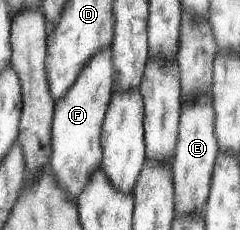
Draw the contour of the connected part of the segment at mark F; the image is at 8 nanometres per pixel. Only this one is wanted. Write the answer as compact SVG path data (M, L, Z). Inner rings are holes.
M105 48L89 60L63 99L55 102L55 118L52 120L52 158L49 166L61 180L61 188L69 192L73 200L81 196L88 186L93 172L99 170L103 162L103 124L111 106L116 84L116 61L113 50Z

